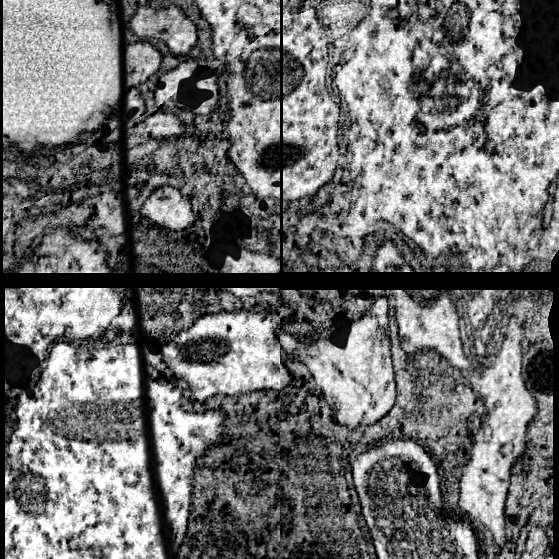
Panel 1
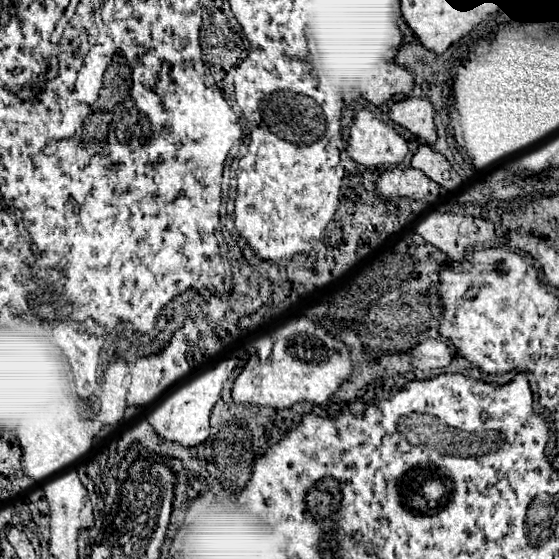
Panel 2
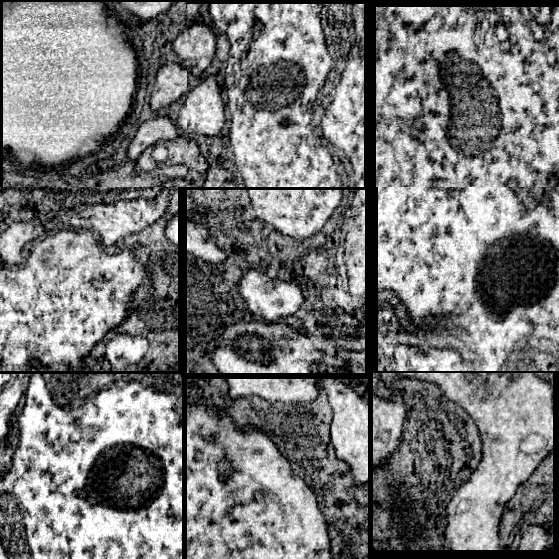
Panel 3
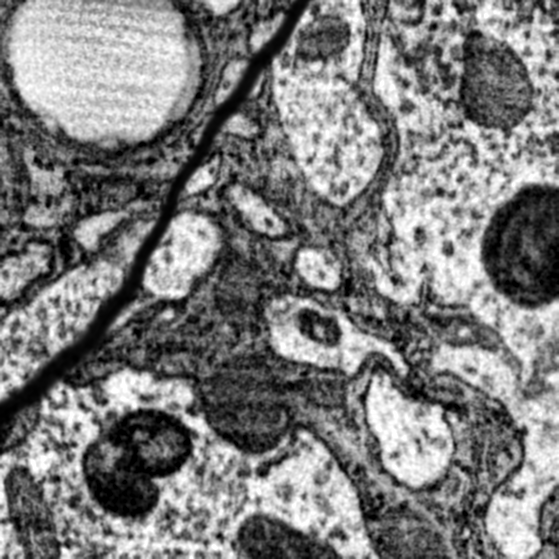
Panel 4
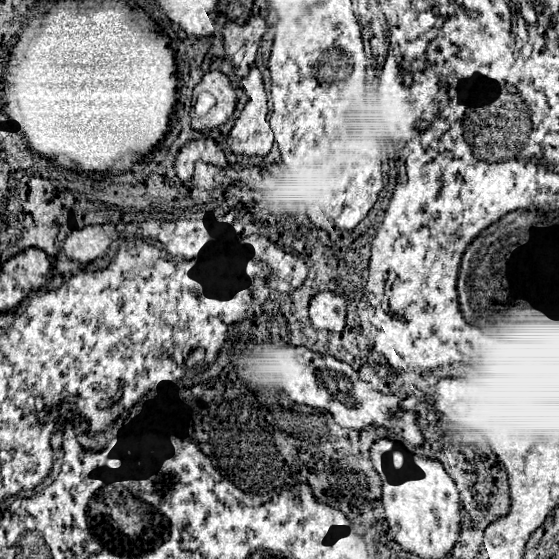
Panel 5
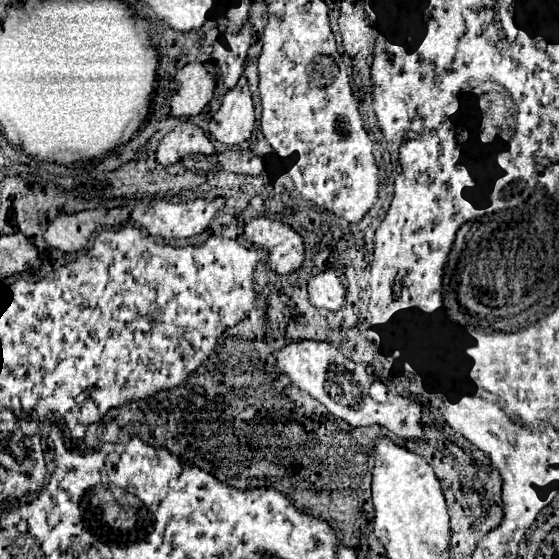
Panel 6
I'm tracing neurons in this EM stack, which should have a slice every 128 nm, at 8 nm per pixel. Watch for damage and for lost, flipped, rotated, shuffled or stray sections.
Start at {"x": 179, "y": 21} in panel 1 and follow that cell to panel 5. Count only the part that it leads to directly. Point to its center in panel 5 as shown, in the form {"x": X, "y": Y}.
{"x": 236, "y": 38}

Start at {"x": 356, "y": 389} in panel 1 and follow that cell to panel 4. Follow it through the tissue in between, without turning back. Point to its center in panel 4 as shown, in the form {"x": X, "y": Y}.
{"x": 416, "y": 443}

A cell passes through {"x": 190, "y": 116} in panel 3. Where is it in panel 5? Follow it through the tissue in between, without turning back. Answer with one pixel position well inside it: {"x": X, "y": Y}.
{"x": 254, "y": 132}

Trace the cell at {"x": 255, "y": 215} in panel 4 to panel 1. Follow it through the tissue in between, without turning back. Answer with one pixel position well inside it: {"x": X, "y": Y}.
{"x": 166, "y": 208}

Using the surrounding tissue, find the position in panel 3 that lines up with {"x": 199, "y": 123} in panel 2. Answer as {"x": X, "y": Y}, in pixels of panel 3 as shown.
{"x": 358, "y": 99}

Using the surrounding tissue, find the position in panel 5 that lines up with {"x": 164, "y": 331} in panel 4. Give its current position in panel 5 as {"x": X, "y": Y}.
{"x": 178, "y": 373}

